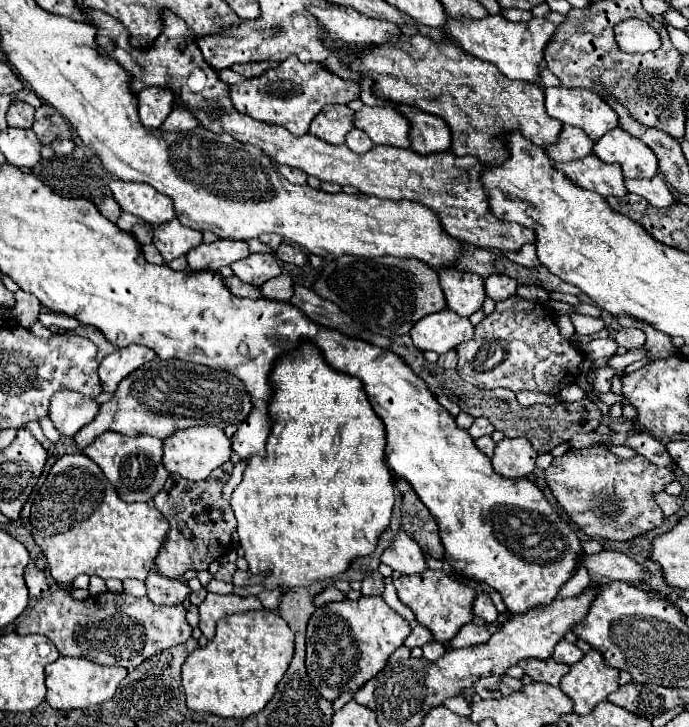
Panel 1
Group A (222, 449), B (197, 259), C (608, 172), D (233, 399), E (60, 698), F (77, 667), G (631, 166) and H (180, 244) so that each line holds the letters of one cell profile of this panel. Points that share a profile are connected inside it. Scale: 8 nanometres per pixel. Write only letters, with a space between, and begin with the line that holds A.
A
B
C
D
E F
G
H

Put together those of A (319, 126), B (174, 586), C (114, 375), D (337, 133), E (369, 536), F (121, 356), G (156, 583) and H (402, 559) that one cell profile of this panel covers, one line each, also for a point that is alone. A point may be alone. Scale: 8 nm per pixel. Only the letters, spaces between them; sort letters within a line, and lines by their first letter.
A D
B G
C F
E
H

